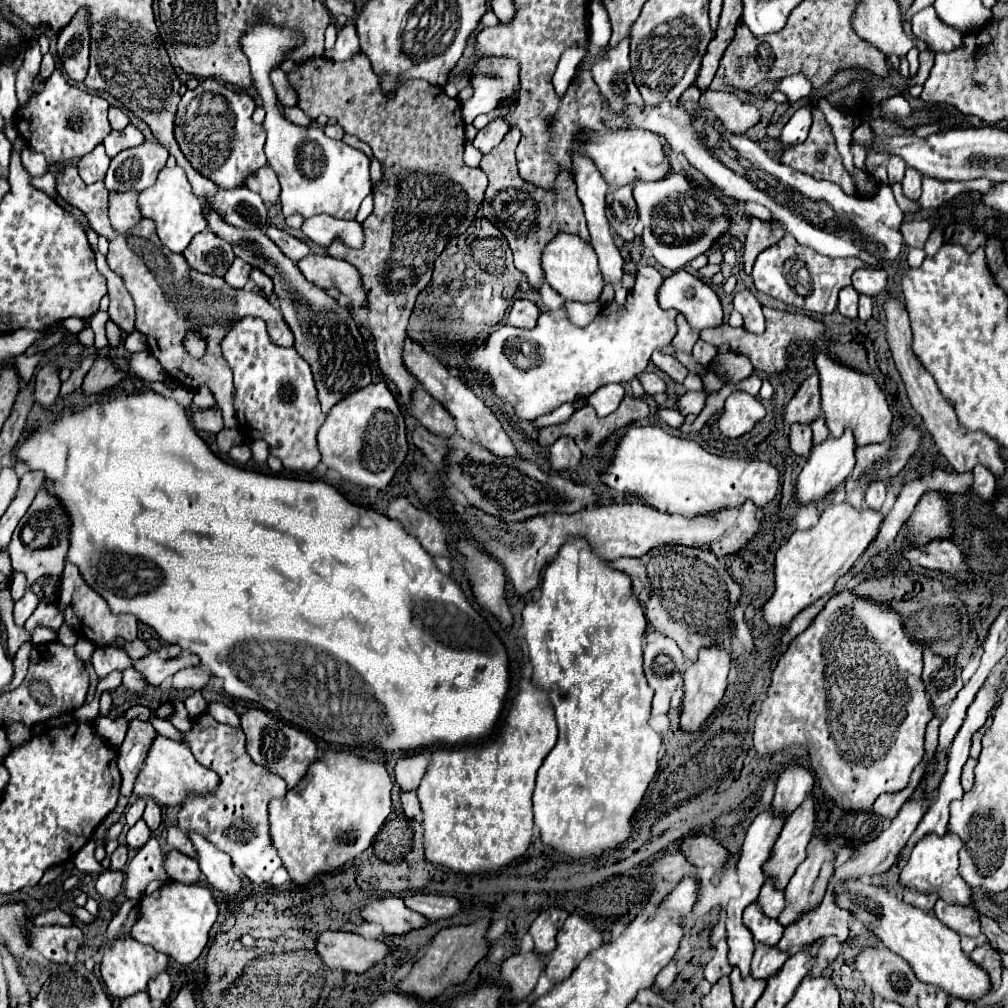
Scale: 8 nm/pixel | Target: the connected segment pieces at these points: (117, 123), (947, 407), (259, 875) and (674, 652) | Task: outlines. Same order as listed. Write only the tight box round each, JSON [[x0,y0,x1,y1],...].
[[109,107,129,131],[885,297,1005,477],[178,713,287,883],[643,635,685,715]]

